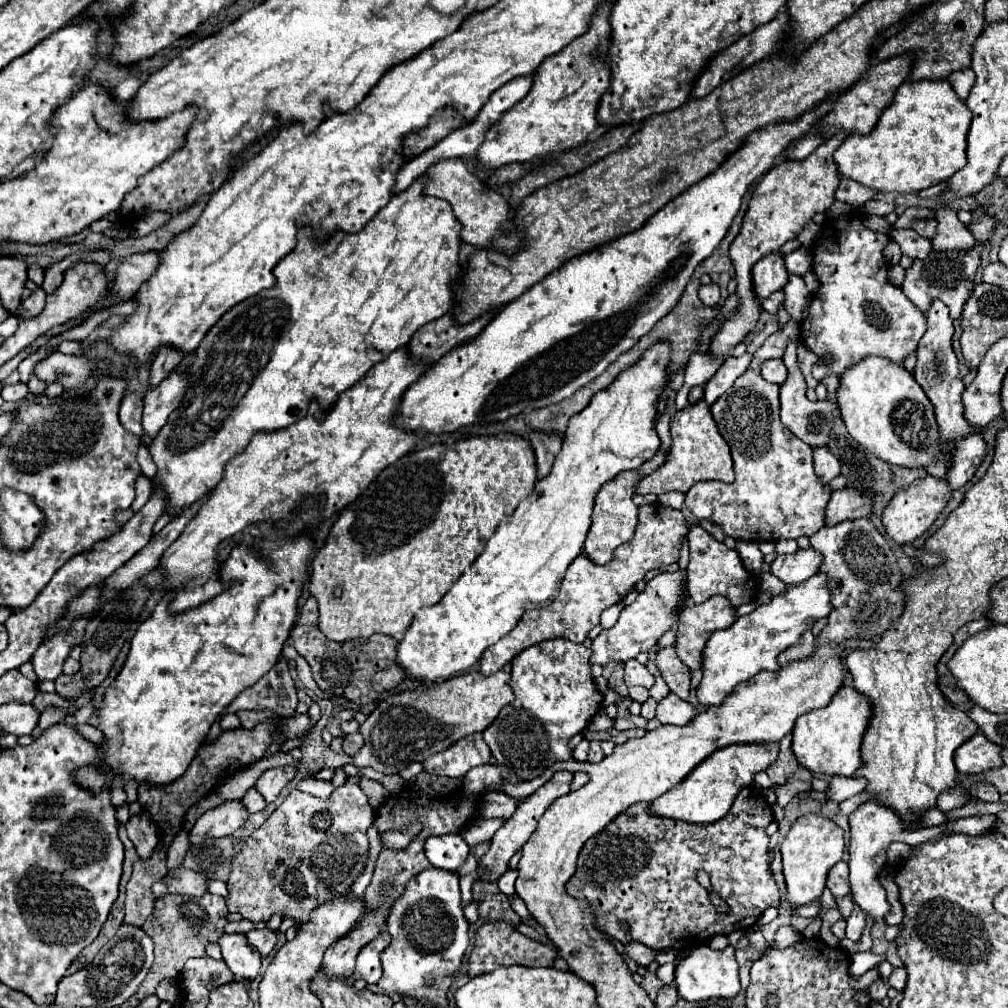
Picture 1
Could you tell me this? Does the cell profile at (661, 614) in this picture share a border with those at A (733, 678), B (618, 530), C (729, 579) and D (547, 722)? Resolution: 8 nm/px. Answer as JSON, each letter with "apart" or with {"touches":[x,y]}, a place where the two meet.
{"A":"apart","B":"apart","C":{"touches":[684,583]},"D":{"touches":[589,657]}}

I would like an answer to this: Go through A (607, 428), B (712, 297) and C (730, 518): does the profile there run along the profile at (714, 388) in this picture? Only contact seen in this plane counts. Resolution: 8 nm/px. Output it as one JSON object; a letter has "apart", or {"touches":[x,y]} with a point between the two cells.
{"A":"apart","B":"apart","C":{"touches":[734,383]}}

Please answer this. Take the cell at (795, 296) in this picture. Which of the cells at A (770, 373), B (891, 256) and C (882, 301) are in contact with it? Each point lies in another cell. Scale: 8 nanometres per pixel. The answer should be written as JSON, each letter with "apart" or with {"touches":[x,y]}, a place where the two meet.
{"A":"apart","B":"apart","C":{"touches":[808,309]}}

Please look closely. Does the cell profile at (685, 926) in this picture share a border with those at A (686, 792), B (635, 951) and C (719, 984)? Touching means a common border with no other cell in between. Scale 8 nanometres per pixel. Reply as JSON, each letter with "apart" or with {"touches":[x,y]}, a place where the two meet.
{"A":{"touches":[696,823]},"B":{"touches":[642,943]},"C":{"touches":[737,929]}}

